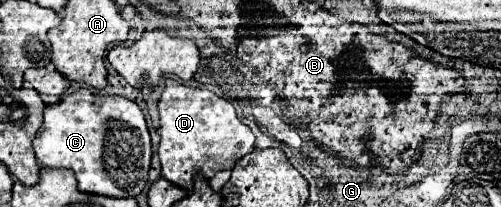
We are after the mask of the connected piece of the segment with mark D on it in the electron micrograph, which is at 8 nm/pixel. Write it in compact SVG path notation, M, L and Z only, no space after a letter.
M167 79L159 101L159 113L161 175L181 189L191 191L193 177L197 173L211 179L217 171L233 169L239 157L255 149L255 135L237 119L235 107L227 99L221 99L207 89L193 89L177 83L175 79Z

